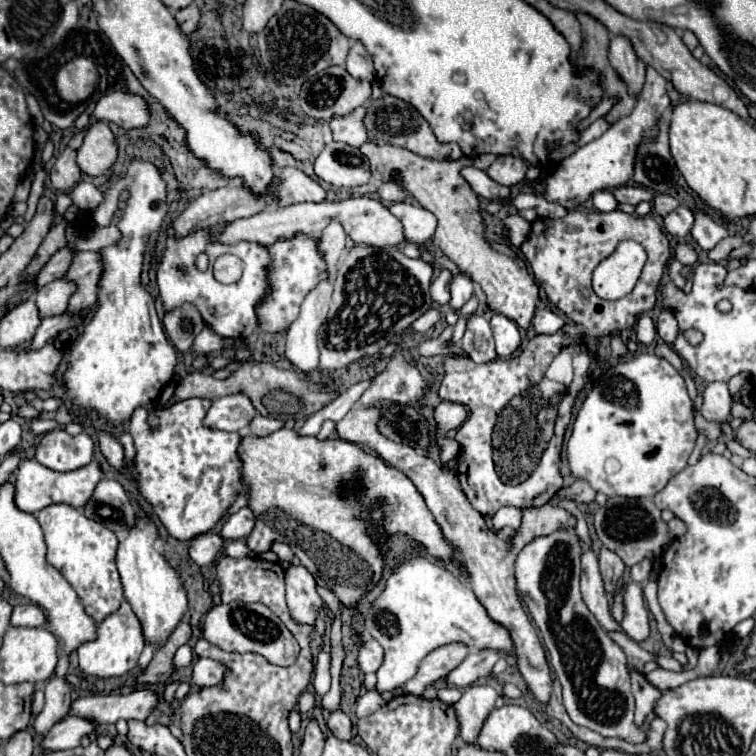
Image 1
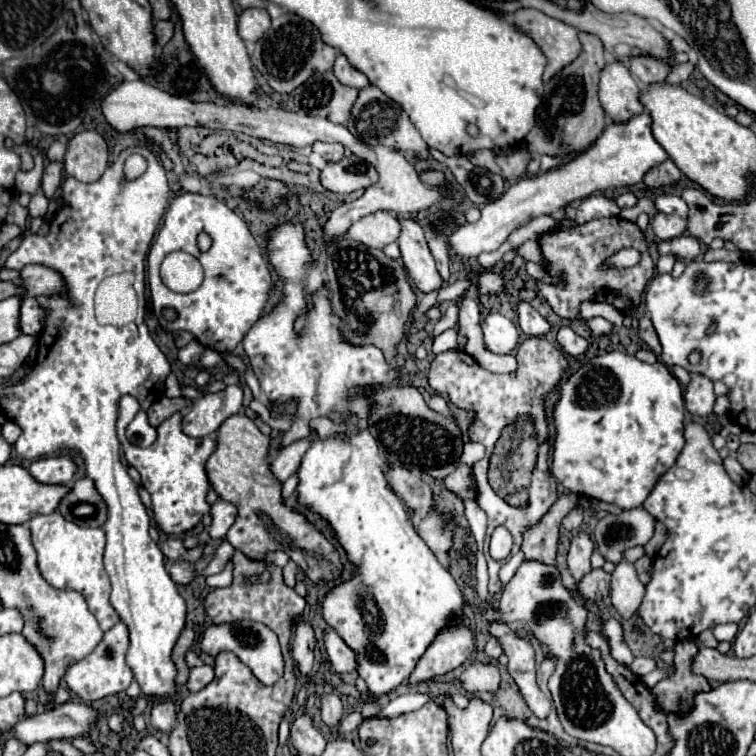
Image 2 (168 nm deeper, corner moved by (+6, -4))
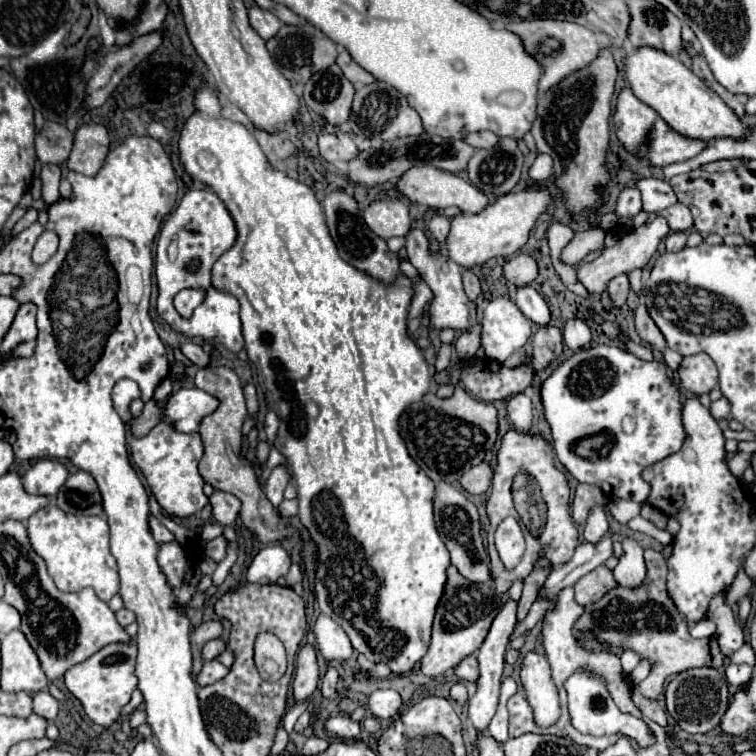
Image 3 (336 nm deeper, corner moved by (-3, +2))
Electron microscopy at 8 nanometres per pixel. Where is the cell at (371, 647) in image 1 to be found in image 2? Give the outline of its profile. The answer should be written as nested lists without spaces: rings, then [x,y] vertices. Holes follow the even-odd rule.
[[[334,630],[324,632],[324,650],[330,658],[332,668],[338,674],[346,674],[346,672],[356,670],[356,654],[344,644],[344,640]]]

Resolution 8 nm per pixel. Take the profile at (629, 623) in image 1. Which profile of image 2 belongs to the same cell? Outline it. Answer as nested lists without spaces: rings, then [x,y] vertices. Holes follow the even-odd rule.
[[[620,560],[616,564],[616,570],[612,572],[610,582],[610,598],[616,610],[622,614],[622,618],[630,618],[640,608],[640,602],[644,598],[644,584],[638,580],[638,574],[634,570],[634,564]]]

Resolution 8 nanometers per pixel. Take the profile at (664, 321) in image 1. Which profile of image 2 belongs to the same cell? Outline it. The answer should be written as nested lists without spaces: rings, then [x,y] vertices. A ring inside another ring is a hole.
[[[644,314],[644,316],[640,318],[640,322],[638,322],[638,336],[640,336],[640,340],[642,340],[644,344],[650,346],[650,350],[652,350],[656,356],[660,356],[662,348],[660,348],[656,330],[654,330],[654,326],[652,326],[652,322],[650,322],[650,318],[648,318],[648,314]]]

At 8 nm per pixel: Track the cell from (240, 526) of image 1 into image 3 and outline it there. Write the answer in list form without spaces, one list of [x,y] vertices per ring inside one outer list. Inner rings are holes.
[[[215,490],[215,494],[209,496],[209,502],[213,506],[213,518],[221,526],[233,526],[237,522],[237,516],[241,512],[241,500],[237,496]]]

